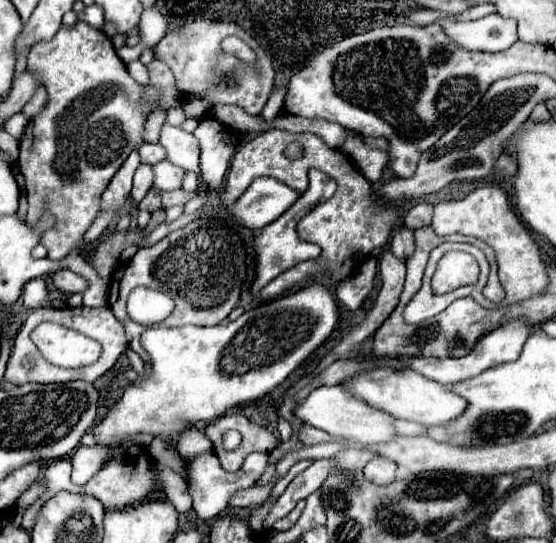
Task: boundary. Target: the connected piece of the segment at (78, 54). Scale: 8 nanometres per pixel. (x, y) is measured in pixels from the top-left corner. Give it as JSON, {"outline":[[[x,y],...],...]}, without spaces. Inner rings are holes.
{"outline":[[[78,21],[72,29],[60,27],[60,33],[56,33],[52,41],[34,45],[28,53],[26,69],[30,69],[30,73],[40,81],[40,85],[46,87],[48,93],[48,101],[44,109],[28,121],[28,127],[24,129],[24,135],[20,139],[18,169],[26,179],[26,191],[28,191],[26,223],[36,225],[36,221],[40,221],[44,213],[50,213],[54,217],[54,225],[42,233],[40,243],[48,249],[48,259],[62,259],[74,247],[78,247],[82,235],[96,219],[100,209],[100,195],[108,187],[114,173],[120,169],[126,157],[138,145],[144,143],[142,133],[144,133],[146,117],[154,109],[168,111],[172,107],[178,107],[182,103],[182,93],[176,89],[174,75],[168,69],[168,65],[158,59],[146,65],[150,83],[148,85],[136,83],[126,71],[122,59],[116,55],[110,37],[106,37],[102,31],[92,29],[82,21]],[[150,87],[160,91],[156,101],[144,99],[144,93]]]}

